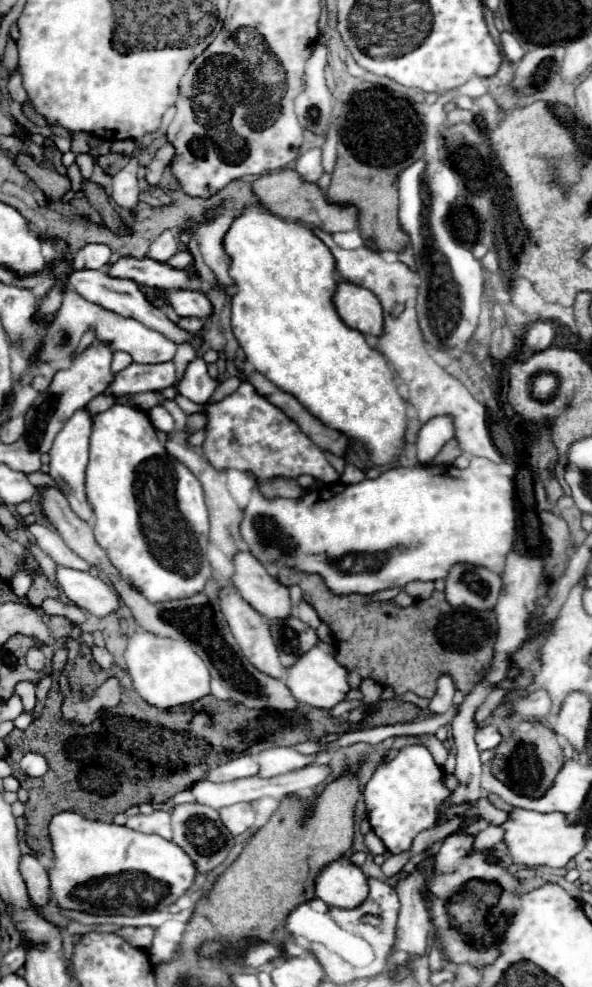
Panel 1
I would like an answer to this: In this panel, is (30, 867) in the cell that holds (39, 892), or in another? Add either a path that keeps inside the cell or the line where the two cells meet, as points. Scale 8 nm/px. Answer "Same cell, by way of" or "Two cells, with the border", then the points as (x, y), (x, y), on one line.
Same cell, by way of (33, 880)

